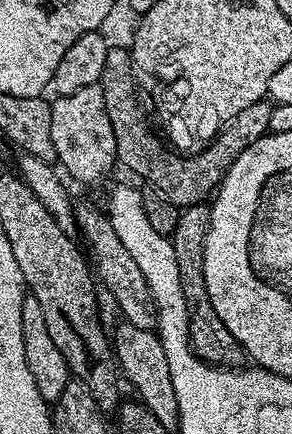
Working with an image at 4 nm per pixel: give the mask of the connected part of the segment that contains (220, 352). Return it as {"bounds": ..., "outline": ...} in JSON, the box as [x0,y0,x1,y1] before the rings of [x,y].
{"bounds":[172,203,248,369],"outline":[[[197,203],[181,208],[172,242],[176,249],[176,266],[180,269],[180,289],[184,293],[184,305],[188,305],[188,321],[185,330],[190,330],[188,346],[198,358],[214,367],[238,369],[247,362],[248,356],[240,341],[228,333],[228,325],[220,321],[212,306],[212,297],[208,297],[208,285],[204,281],[204,247],[208,237],[210,208],[206,203]]]}

